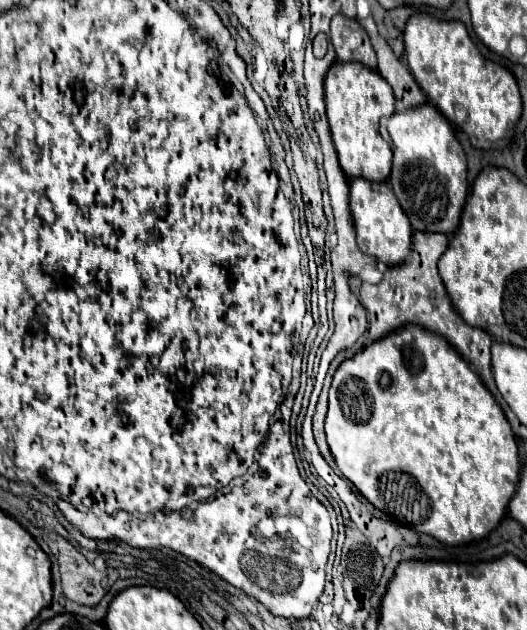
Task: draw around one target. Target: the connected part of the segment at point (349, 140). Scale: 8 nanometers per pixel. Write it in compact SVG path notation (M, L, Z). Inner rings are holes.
M333 63L325 77L327 117L343 173L351 179L363 177L385 181L391 171L391 147L379 135L379 119L395 113L395 97L387 81L361 63Z

